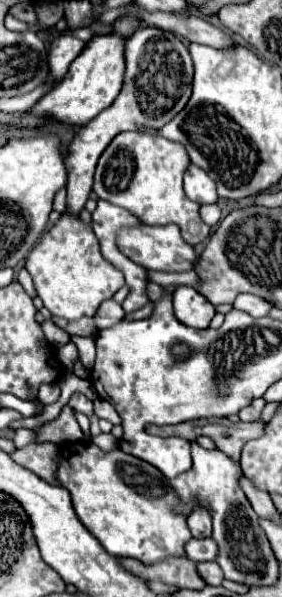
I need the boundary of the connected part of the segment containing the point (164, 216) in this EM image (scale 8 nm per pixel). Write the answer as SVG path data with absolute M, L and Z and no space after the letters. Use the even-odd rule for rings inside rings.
M121 132L97 162L93 190L99 198L131 210L143 224L177 224L187 242L199 244L207 238L209 226L199 216L199 204L191 202L183 192L183 174L189 164L191 158L179 142L139 132Z

